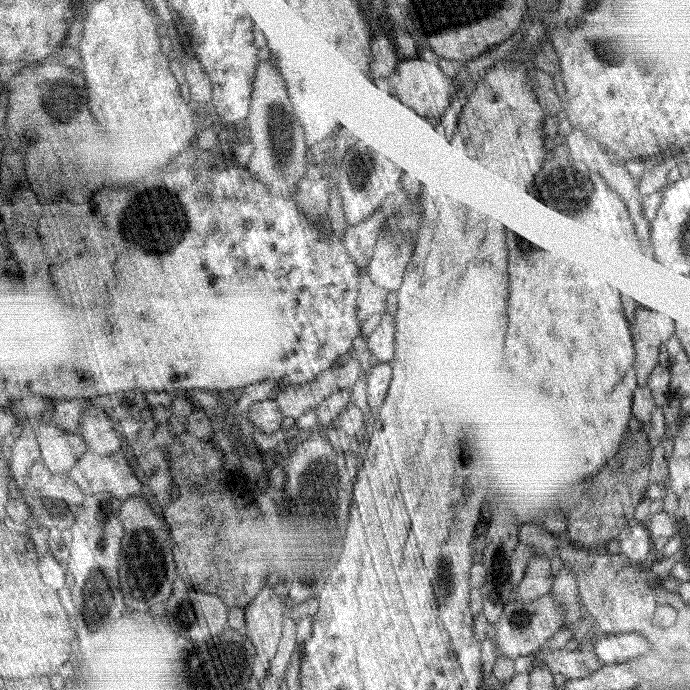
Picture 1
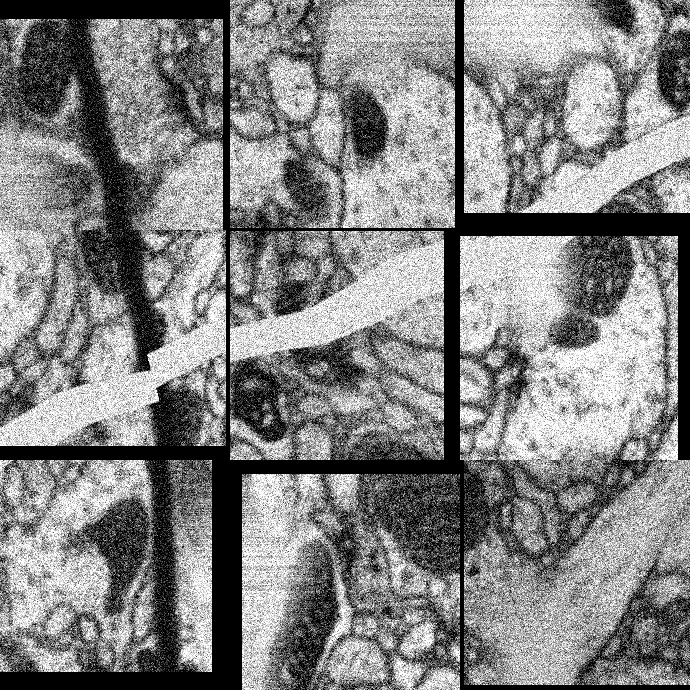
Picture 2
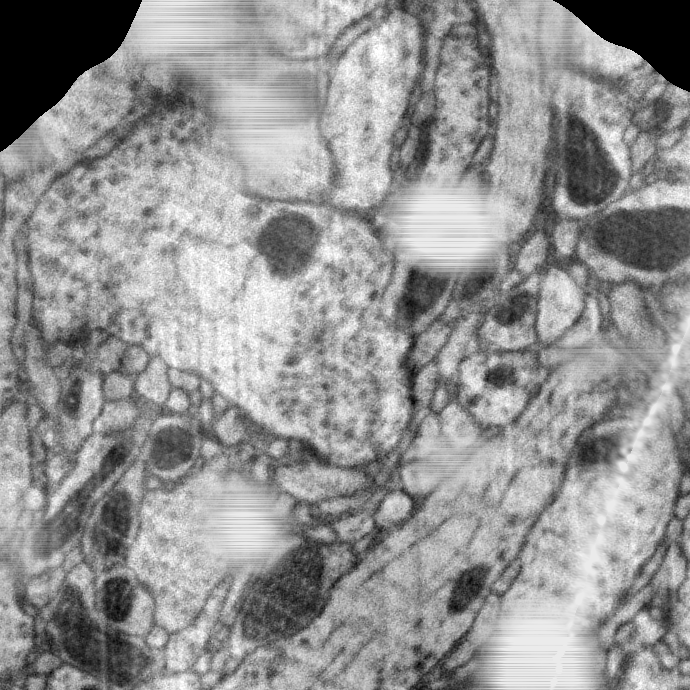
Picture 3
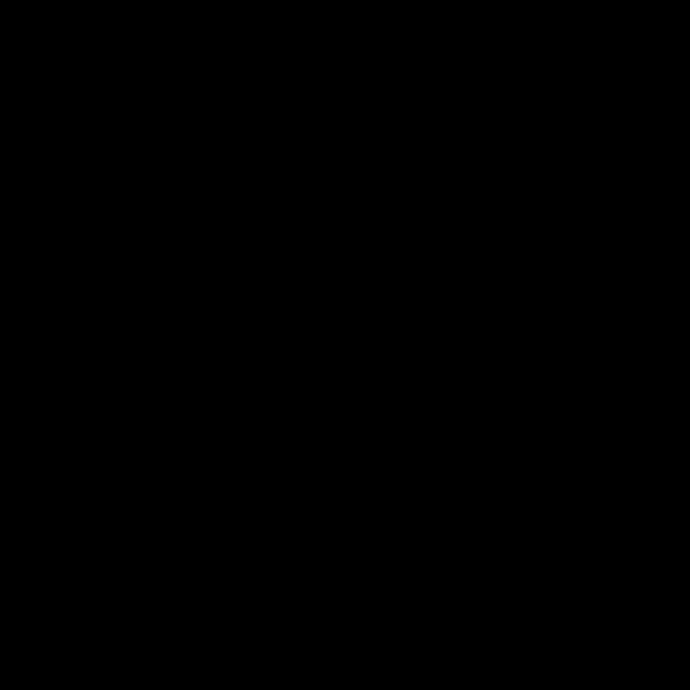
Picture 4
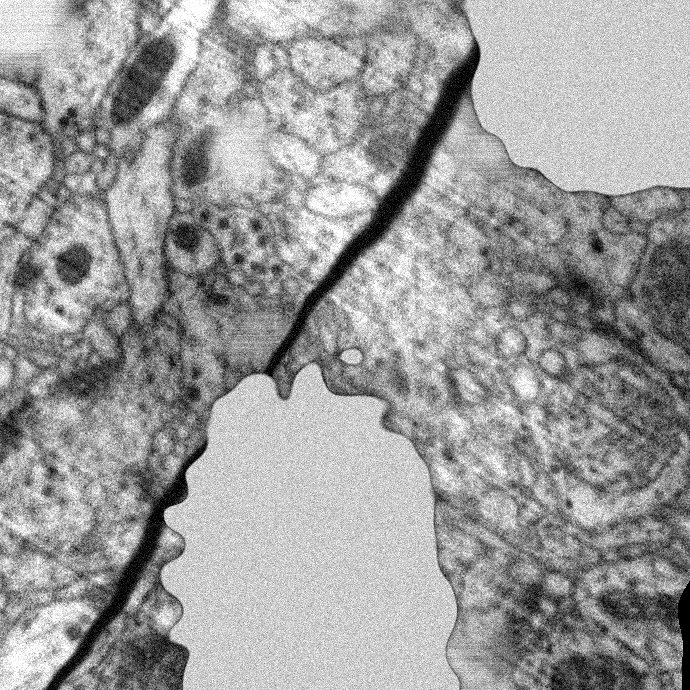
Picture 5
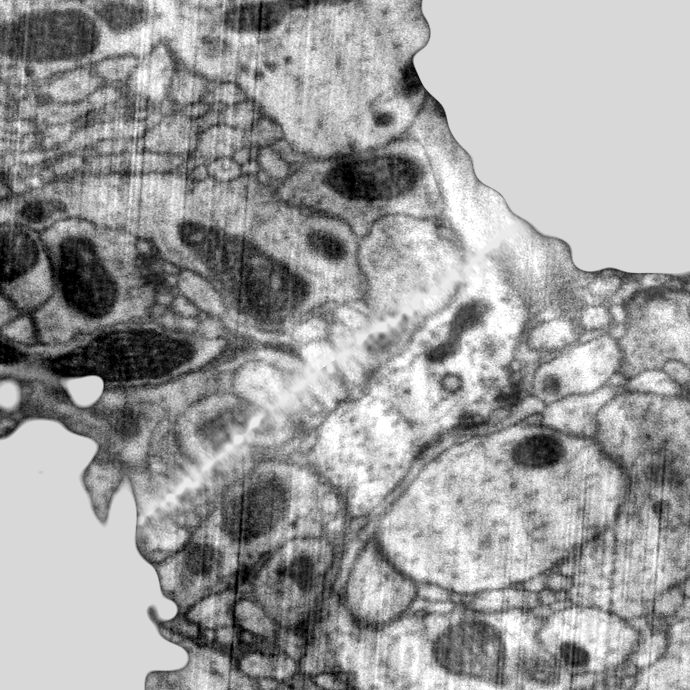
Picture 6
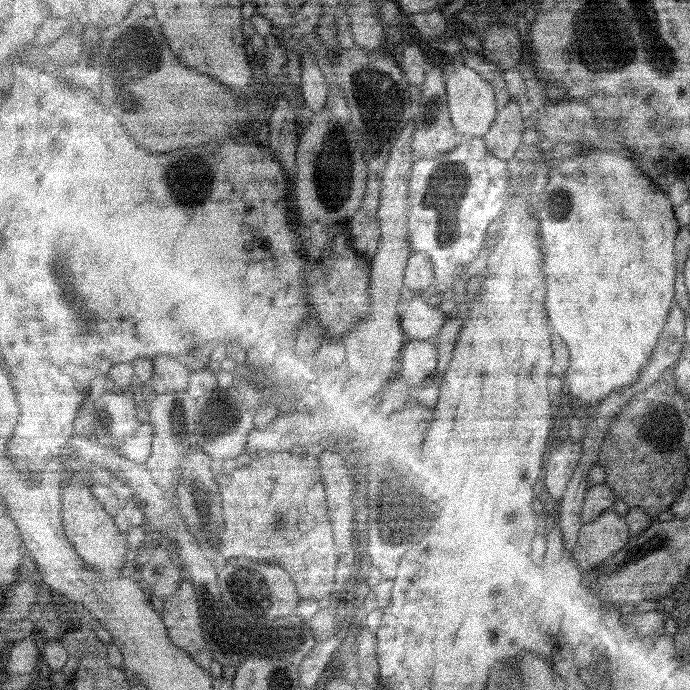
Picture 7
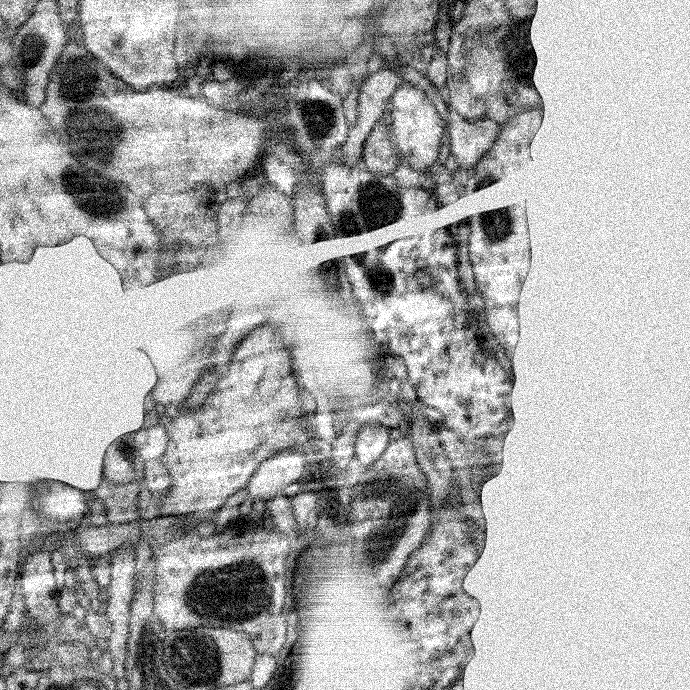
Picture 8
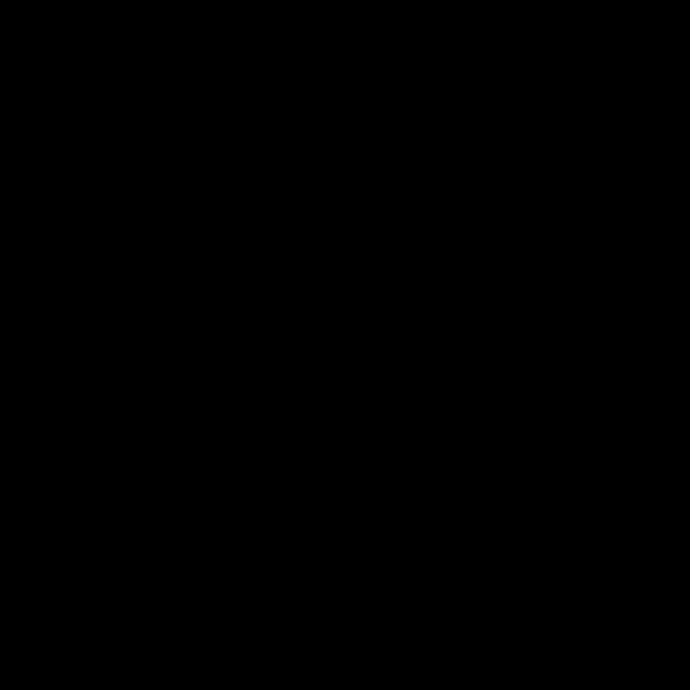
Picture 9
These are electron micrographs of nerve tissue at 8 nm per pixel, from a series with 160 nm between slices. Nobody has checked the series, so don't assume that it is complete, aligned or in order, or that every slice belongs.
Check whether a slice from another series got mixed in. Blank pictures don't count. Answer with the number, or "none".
5

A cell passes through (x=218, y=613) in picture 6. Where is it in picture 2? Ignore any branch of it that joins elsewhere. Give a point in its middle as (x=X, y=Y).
(x=528, y=520)

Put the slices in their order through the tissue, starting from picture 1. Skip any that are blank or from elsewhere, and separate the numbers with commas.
1, 3, 7, 8, 6, 2

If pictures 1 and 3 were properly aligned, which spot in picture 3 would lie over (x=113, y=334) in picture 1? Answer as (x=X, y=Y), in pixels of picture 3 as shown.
(x=208, y=323)

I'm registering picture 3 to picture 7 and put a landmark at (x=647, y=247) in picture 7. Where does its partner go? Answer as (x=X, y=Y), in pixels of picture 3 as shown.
(x=647, y=505)

